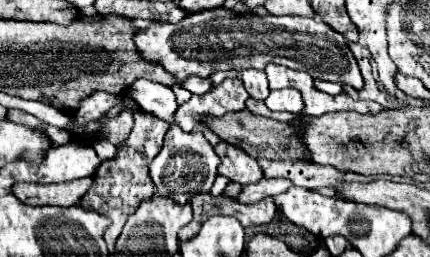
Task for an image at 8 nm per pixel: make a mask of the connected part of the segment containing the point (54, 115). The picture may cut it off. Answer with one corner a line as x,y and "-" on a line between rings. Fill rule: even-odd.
20,100
18,108
24,110
24,112
34,114
34,116
40,118
42,122
52,124
52,126
58,126
58,128
68,128
68,126
72,124
72,120
60,110
56,110
56,108
52,108
52,106
44,106
44,104
40,104
40,102

